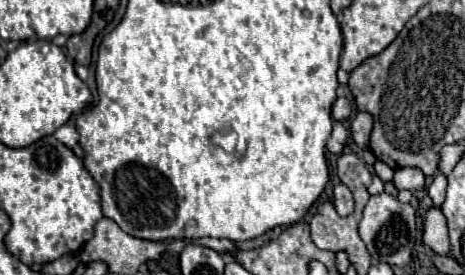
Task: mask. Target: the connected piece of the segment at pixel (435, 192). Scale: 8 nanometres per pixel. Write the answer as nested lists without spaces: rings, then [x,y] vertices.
[[[439,173],[439,175],[433,179],[431,187],[427,189],[429,197],[433,199],[433,205],[441,205],[441,203],[445,201],[445,187],[447,187],[447,179],[445,179],[445,175]]]

